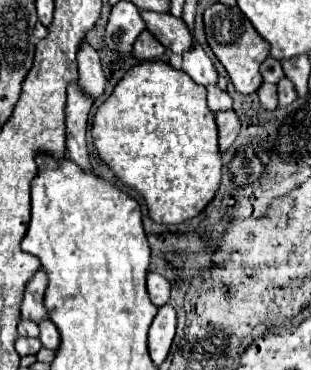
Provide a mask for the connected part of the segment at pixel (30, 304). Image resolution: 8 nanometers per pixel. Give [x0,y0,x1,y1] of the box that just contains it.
[20,270,48,320]

